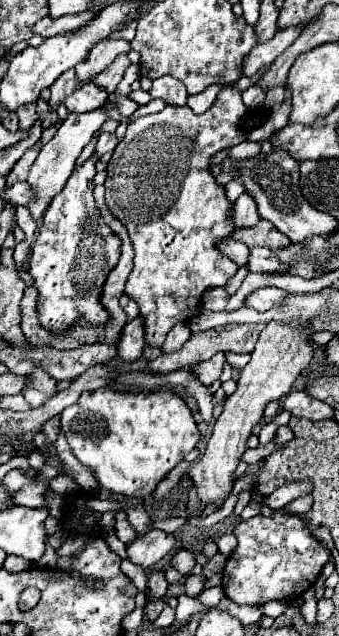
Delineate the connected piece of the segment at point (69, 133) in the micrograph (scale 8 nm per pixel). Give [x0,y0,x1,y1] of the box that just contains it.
[27,109,105,221]

